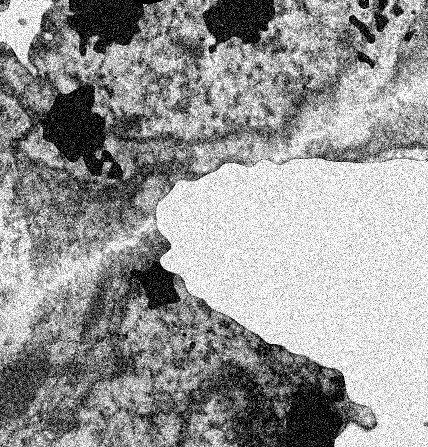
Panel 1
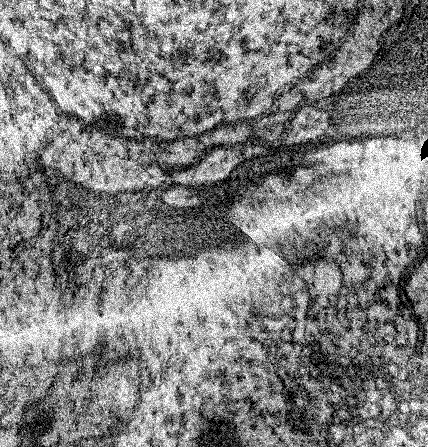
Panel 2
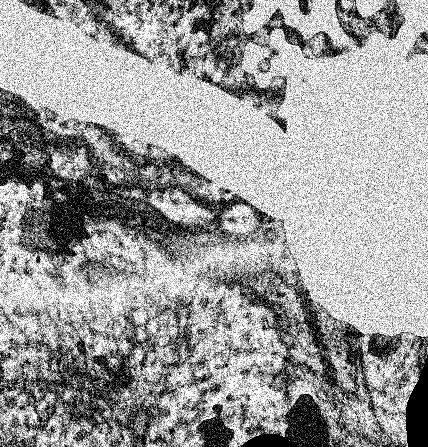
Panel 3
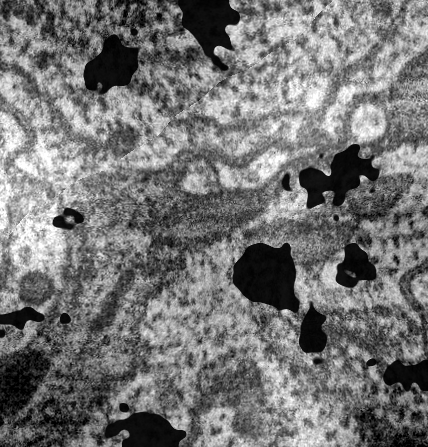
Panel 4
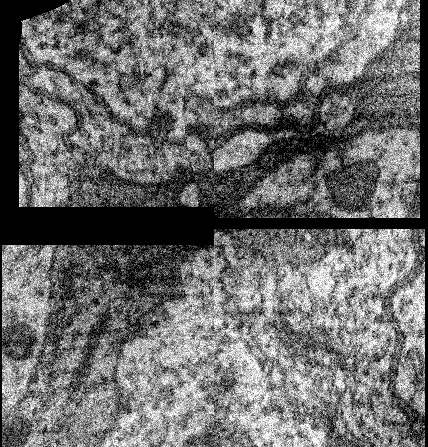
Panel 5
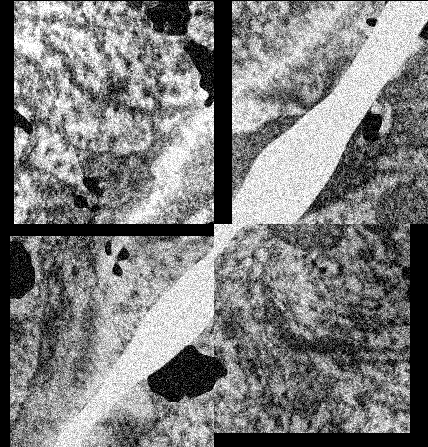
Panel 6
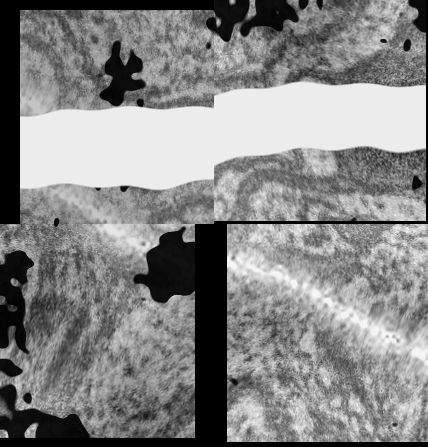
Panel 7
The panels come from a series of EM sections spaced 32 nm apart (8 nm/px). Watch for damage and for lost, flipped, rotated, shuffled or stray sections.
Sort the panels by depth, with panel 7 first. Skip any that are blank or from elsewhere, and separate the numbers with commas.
7, 1, 4, 5, 2, 3, 6

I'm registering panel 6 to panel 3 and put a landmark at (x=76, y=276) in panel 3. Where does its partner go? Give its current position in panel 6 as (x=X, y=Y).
(x=348, y=242)

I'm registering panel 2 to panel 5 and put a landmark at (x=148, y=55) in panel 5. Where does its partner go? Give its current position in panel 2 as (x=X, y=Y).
(x=85, y=46)

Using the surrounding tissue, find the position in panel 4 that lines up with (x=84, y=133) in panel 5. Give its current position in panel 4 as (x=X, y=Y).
(x=33, y=155)

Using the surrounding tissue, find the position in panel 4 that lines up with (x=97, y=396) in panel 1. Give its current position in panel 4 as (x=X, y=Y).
(x=100, y=393)

